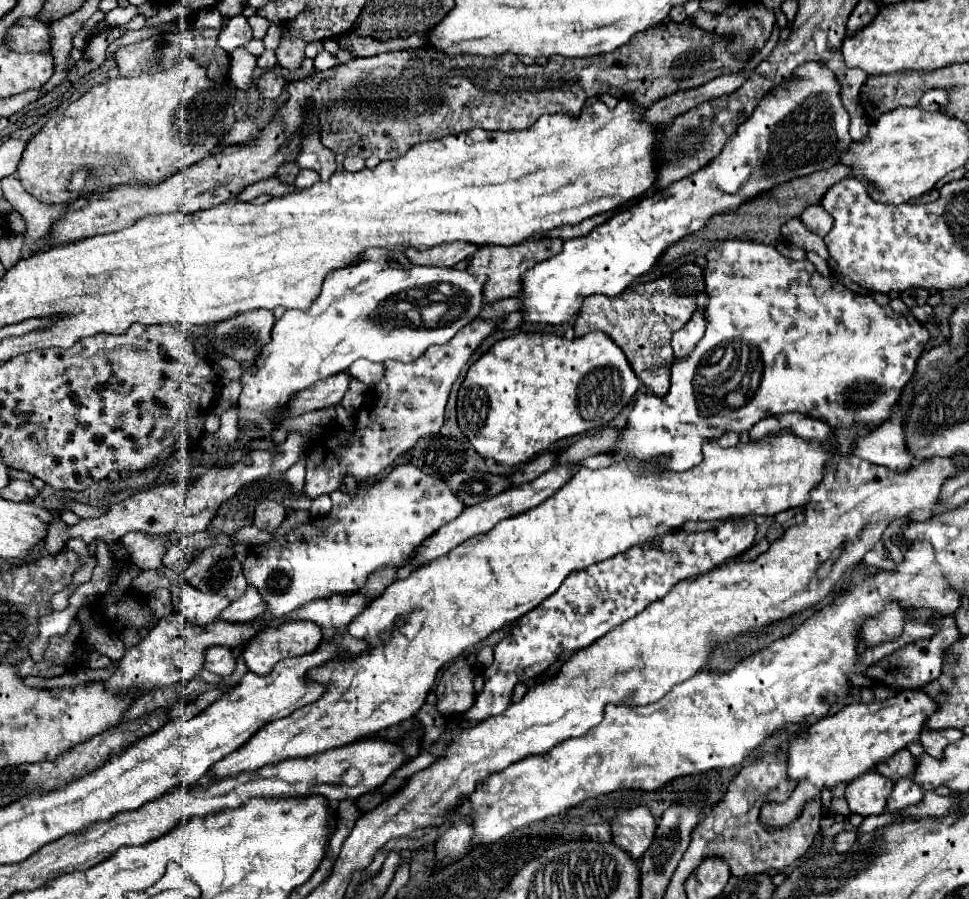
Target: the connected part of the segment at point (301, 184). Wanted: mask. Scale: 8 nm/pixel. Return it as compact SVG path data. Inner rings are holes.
M300 170L298 178L296 178L296 188L306 188L306 186L318 182L318 180L320 180L318 172L314 172L314 170Z

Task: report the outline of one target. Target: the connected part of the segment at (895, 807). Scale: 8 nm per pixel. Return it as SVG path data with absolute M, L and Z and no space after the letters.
M902 778L894 784L894 790L888 798L888 806L886 810L890 814L894 812L900 812L904 808L910 808L914 804L918 804L922 800L922 794L920 794L920 786L914 782L914 780L908 780L908 778Z

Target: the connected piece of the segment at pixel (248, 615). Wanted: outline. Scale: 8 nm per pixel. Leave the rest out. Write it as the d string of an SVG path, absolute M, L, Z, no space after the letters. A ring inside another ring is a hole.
M248 586L246 594L240 600L232 602L224 612L220 612L218 620L228 624L240 624L240 622L244 624L244 622L252 622L262 612L264 612L264 604L260 594Z

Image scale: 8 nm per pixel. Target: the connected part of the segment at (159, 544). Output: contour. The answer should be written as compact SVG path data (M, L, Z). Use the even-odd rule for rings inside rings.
M142 532L126 534L120 544L128 550L132 564L140 570L156 570L162 566L162 556L170 548L168 536L148 536Z

